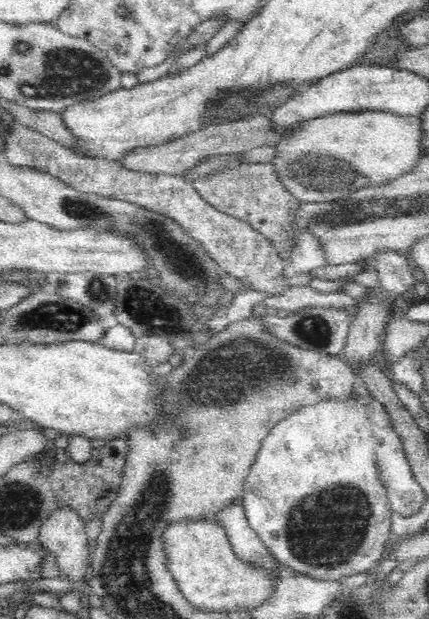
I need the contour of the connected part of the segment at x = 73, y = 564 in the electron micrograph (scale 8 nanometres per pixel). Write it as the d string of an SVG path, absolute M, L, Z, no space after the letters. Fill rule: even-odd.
M62 504L56 512L50 514L48 522L40 528L40 544L47 552L55 556L56 564L64 581L84 585L88 572L88 557L90 556L89 537L82 517L69 506Z

